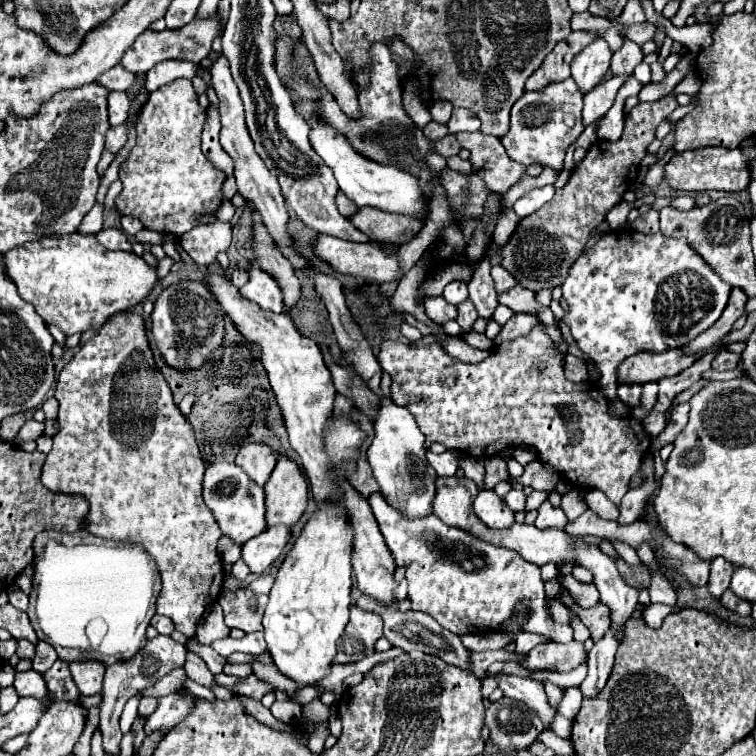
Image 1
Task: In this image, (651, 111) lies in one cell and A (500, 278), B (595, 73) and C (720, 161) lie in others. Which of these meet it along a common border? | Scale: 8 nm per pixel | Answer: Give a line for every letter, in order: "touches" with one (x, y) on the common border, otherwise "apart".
A: touches (510, 273)
B: apart
C: apart

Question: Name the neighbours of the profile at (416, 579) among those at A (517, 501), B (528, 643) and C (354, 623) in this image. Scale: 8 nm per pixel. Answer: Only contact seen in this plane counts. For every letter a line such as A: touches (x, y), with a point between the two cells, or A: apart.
A: apart
B: touches (535, 634)
C: apart

